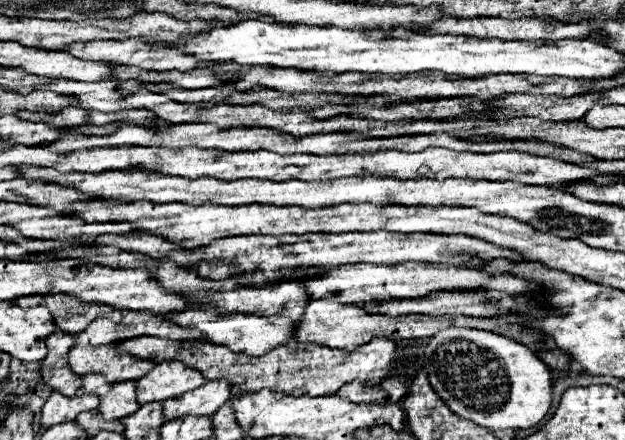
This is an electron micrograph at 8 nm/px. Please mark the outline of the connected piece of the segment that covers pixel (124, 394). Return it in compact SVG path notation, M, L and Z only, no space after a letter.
M86 374L82 376L82 388L84 394L98 394L100 406L98 412L104 416L104 420L120 420L130 414L134 414L140 406L136 400L134 380L130 382L106 382L100 374Z

